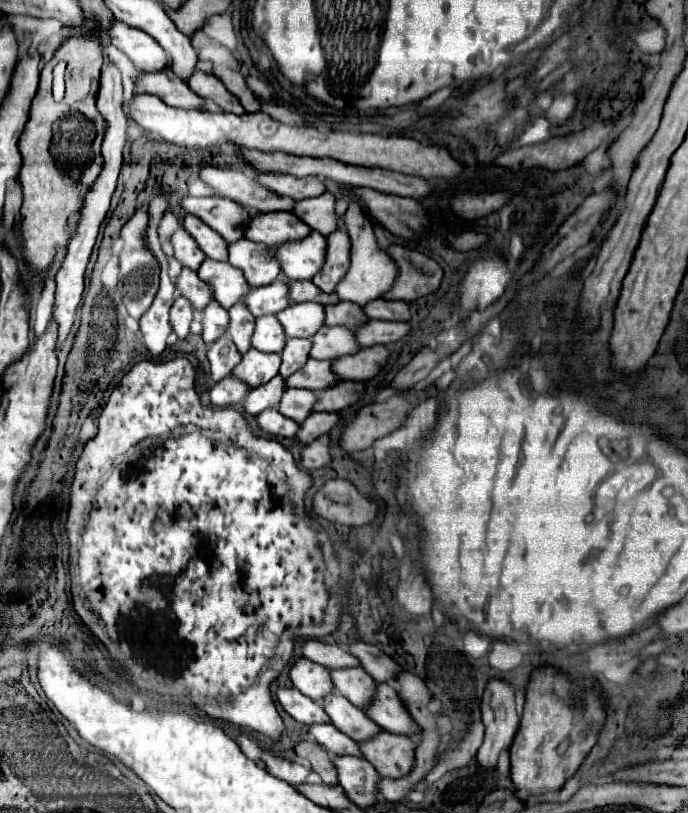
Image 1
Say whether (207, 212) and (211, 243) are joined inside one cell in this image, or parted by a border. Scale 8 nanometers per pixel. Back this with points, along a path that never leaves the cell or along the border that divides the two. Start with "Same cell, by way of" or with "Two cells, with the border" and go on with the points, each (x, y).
Two cells, with the border (182, 214), (197, 216), (202, 222), (208, 224), (210, 228), (216, 230), (227, 243)

